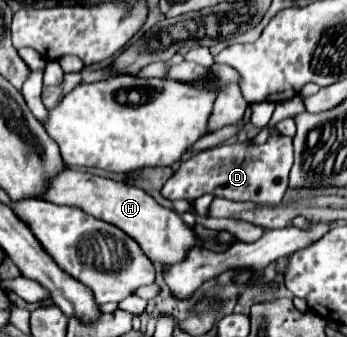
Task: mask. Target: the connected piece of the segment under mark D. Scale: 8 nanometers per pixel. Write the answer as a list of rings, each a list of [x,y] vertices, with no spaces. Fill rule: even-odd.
[[[274,134],[266,144],[256,146],[248,142],[222,144],[212,150],[192,154],[180,164],[172,178],[162,186],[160,194],[166,200],[196,200],[202,194],[214,194],[228,200],[252,200],[260,204],[278,204],[288,188],[288,174],[292,168],[292,138]]]

